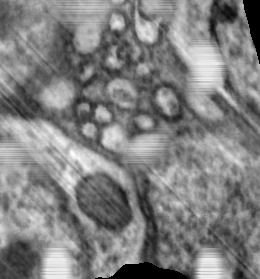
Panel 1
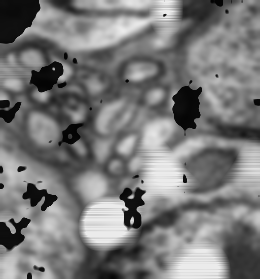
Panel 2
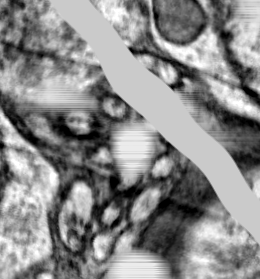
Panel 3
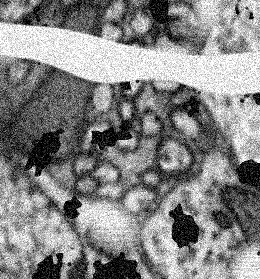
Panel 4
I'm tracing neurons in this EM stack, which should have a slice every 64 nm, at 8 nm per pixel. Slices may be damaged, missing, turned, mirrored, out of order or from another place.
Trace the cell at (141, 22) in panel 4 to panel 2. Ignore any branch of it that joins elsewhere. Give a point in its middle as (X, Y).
(13, 83)

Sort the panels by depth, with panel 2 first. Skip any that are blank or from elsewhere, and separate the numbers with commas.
2, 1, 3, 4

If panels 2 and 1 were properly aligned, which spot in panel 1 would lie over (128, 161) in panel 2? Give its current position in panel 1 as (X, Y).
(90, 121)

